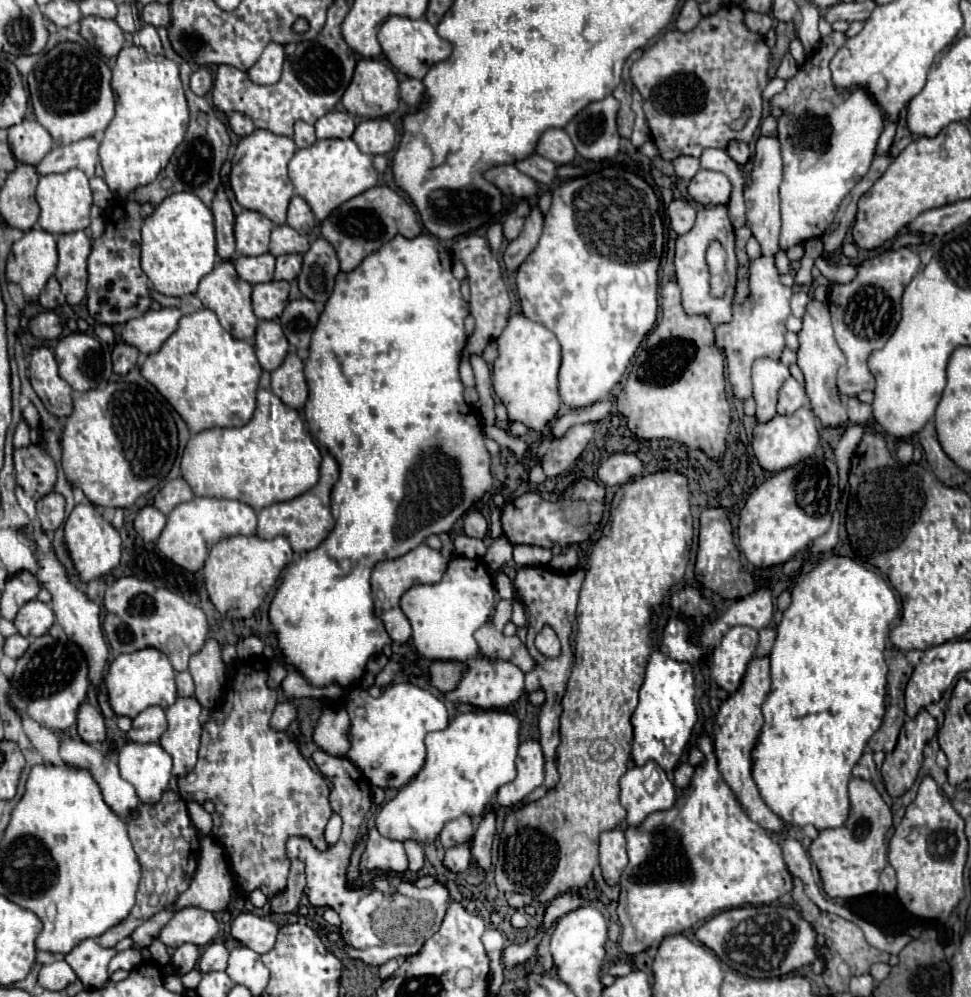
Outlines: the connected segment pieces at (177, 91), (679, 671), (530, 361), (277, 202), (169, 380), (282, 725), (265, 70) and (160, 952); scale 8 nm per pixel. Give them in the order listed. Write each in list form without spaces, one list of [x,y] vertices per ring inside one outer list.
[[[124,46],[112,68],[116,114],[100,144],[104,178],[114,196],[124,198],[136,186],[152,182],[166,168],[172,152],[188,128],[188,104],[184,98],[178,66],[158,54],[146,54],[140,46]]]
[[[654,650],[646,664],[644,682],[640,686],[640,700],[632,714],[634,744],[632,758],[638,766],[656,760],[666,772],[674,770],[690,740],[698,712],[694,704],[694,672],[686,662],[676,662]]]
[[[510,314],[504,332],[498,336],[498,358],[494,360],[492,384],[496,396],[508,410],[510,420],[524,422],[528,428],[540,432],[558,412],[558,368],[560,344],[556,336],[524,314]]]
[[[254,130],[252,134],[244,136],[238,142],[236,152],[232,156],[232,172],[230,172],[230,188],[236,196],[236,202],[246,210],[264,214],[276,226],[282,226],[286,222],[288,202],[294,194],[294,186],[286,170],[294,152],[296,152],[294,140],[288,136],[278,136],[268,130]]]
[[[202,308],[180,318],[176,332],[156,354],[146,358],[140,372],[182,416],[190,434],[198,434],[216,426],[226,428],[248,424],[256,408],[256,390],[262,368],[252,344],[234,340],[220,326],[216,314]]]
[[[280,702],[280,704],[274,708],[272,720],[270,720],[272,730],[278,730],[278,732],[286,730],[288,724],[294,720],[294,716],[296,716],[296,708],[294,708],[292,704],[288,704],[288,702]]]
[[[272,42],[262,52],[260,60],[248,70],[248,76],[254,84],[276,84],[282,74],[282,62],[284,62],[284,46]]]
[[[156,938],[152,944],[150,944],[150,954],[152,954],[152,958],[156,960],[156,962],[160,962],[162,966],[166,966],[168,964],[168,960],[170,960],[170,956],[168,956],[168,952],[166,952],[166,946]]]

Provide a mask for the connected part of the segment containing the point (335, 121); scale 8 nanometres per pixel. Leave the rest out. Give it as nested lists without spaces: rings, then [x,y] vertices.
[[[332,110],[324,114],[316,124],[316,136],[318,138],[350,138],[354,134],[354,120],[348,112]]]

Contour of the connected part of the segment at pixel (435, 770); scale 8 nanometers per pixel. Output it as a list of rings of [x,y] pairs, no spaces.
[[[474,710],[456,716],[446,730],[426,736],[426,764],[398,794],[382,806],[376,828],[390,840],[420,840],[432,844],[444,824],[456,816],[484,816],[496,790],[516,776],[518,718],[506,710]]]

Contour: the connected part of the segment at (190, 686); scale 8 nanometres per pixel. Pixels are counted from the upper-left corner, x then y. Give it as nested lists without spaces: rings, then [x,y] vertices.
[[[178,672],[176,674],[176,686],[178,686],[178,696],[182,696],[182,698],[192,696],[194,694],[194,682],[192,682],[190,672]]]

